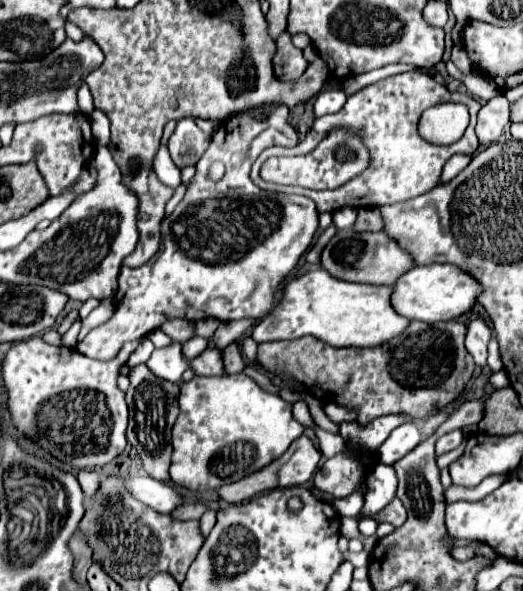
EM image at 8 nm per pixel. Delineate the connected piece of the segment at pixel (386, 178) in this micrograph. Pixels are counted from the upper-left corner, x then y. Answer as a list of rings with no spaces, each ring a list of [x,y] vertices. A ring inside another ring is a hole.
[[[405,72],[405,74],[397,74],[397,76],[389,76],[385,80],[379,80],[371,86],[365,86],[363,90],[355,92],[353,96],[347,98],[345,106],[337,112],[337,114],[329,114],[329,116],[321,116],[315,118],[311,130],[307,132],[307,136],[293,148],[281,148],[281,146],[273,146],[267,148],[253,164],[251,170],[251,180],[263,188],[263,190],[273,190],[273,192],[285,192],[285,194],[303,194],[311,200],[315,200],[317,210],[319,212],[335,212],[341,206],[353,206],[353,208],[361,208],[361,206],[387,206],[387,204],[395,204],[407,198],[415,198],[423,192],[429,192],[431,188],[435,188],[441,180],[441,172],[445,162],[457,154],[457,152],[475,152],[479,142],[475,136],[475,118],[477,112],[481,108],[481,102],[463,94],[463,92],[449,92],[445,88],[445,84],[435,82],[429,74],[423,72]],[[437,102],[461,102],[469,108],[471,112],[471,124],[467,128],[467,132],[463,134],[461,140],[457,140],[455,144],[449,146],[433,146],[427,144],[419,134],[417,134],[417,122],[423,110],[427,110],[429,106],[435,106]],[[335,126],[349,126],[353,130],[361,130],[363,132],[363,140],[371,150],[373,162],[371,166],[357,178],[353,178],[351,182],[347,182],[345,186],[337,188],[337,190],[307,190],[301,186],[281,186],[281,184],[269,184],[259,176],[261,164],[271,158],[271,156],[299,156],[299,154],[309,154],[325,136],[331,128]]]

